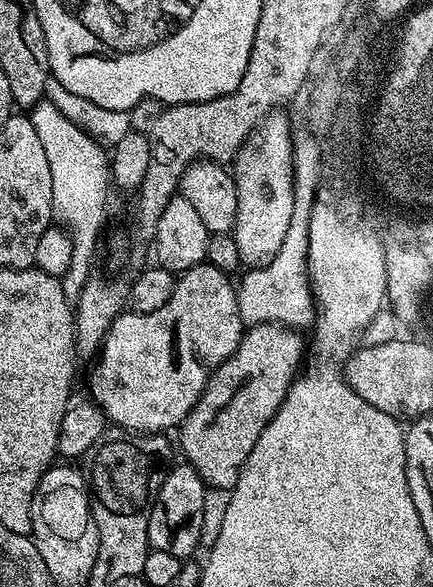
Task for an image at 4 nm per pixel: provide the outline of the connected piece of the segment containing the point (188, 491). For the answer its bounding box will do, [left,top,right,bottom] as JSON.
[147,463,208,559]

